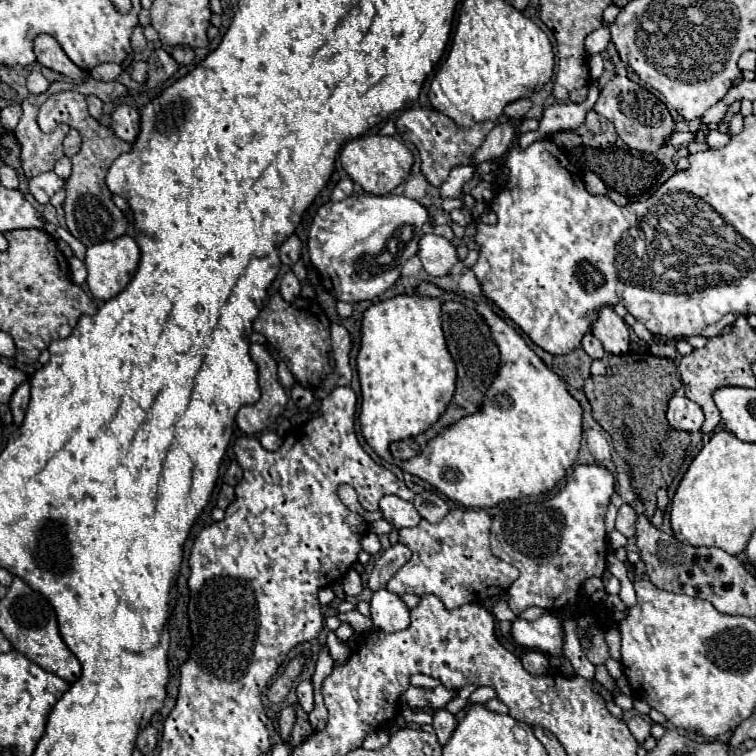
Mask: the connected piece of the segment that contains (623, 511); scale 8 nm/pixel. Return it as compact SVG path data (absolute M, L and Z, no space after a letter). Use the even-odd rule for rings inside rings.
M623 505L619 509L619 515L617 515L617 531L623 533L625 537L633 537L635 535L635 521L637 521L637 515L633 511L633 507L629 505Z

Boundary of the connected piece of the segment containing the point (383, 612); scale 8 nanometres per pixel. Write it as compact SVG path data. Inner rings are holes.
M379 589L371 597L371 619L381 631L403 631L409 627L409 609L399 595Z

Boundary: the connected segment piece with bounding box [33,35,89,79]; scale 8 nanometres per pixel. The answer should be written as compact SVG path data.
M39 35L34 40L34 52L37 61L61 75L67 75L71 79L85 79L89 73L79 69L61 49L61 45L51 35Z

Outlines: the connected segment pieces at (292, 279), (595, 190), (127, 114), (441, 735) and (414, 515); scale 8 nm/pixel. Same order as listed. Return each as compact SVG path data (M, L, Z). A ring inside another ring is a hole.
M287 271L281 279L281 295L285 301L295 301L301 291L301 281L295 277L293 271Z
M586 172L583 175L586 189L593 195L606 195L608 189L601 178L593 172Z
M119 105L113 111L113 123L111 129L123 139L133 143L139 135L139 111L129 105Z
M437 709L435 715L433 715L433 729L435 729L435 735L437 735L437 741L441 745L447 743L447 739L451 739L453 731L455 731L455 717L445 711L445 709Z
M387 495L379 501L379 509L381 515L387 523L391 523L395 529L403 529L403 527L415 527L421 517L415 509L415 505L411 501L399 499L395 495Z

